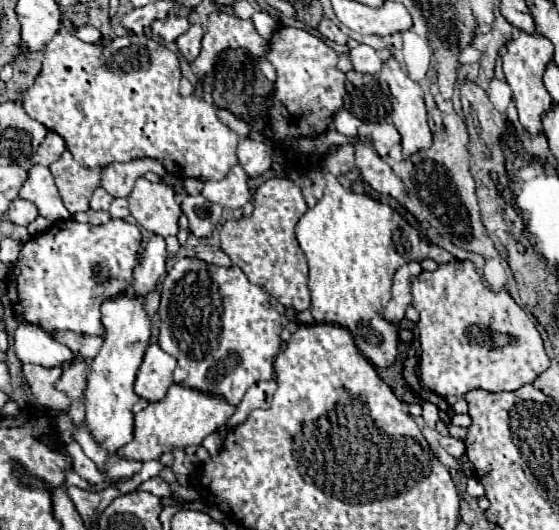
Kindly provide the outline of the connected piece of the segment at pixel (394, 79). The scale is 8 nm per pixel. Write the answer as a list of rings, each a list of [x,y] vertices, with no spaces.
[[[393,55],[383,61],[383,69],[381,69],[381,73],[379,73],[377,77],[379,77],[381,89],[389,95],[389,101],[391,101],[391,105],[393,105],[391,119],[393,119],[393,125],[397,127],[397,131],[401,133],[403,155],[409,157],[409,155],[415,153],[415,151],[429,149],[433,141],[431,141],[431,131],[429,131],[429,125],[427,125],[427,111],[425,111],[421,87],[419,87],[415,81],[409,79],[409,75],[399,67],[399,63],[395,61]]]

